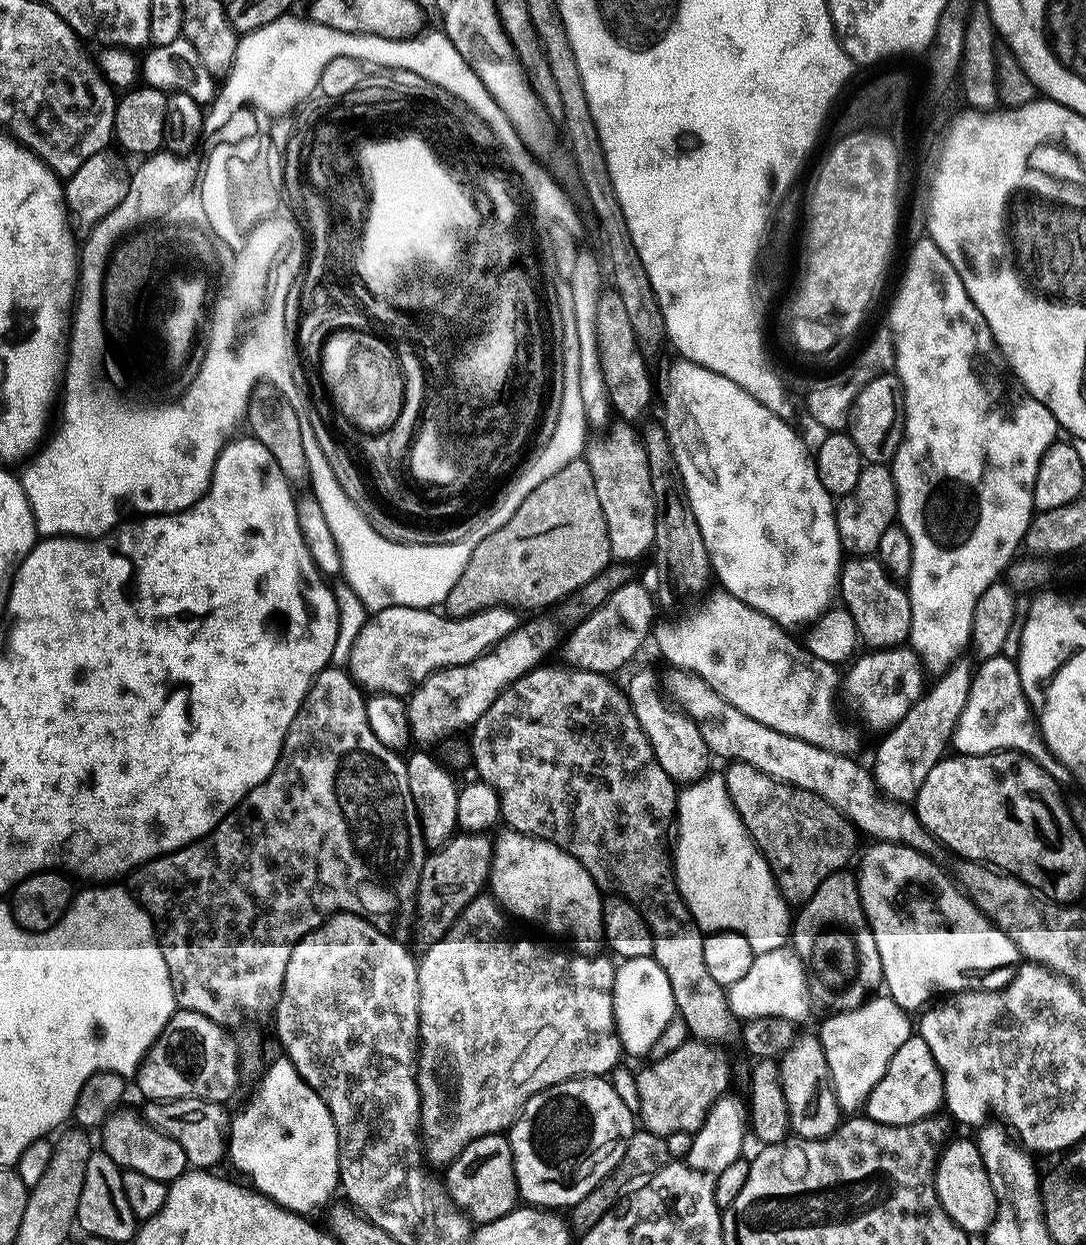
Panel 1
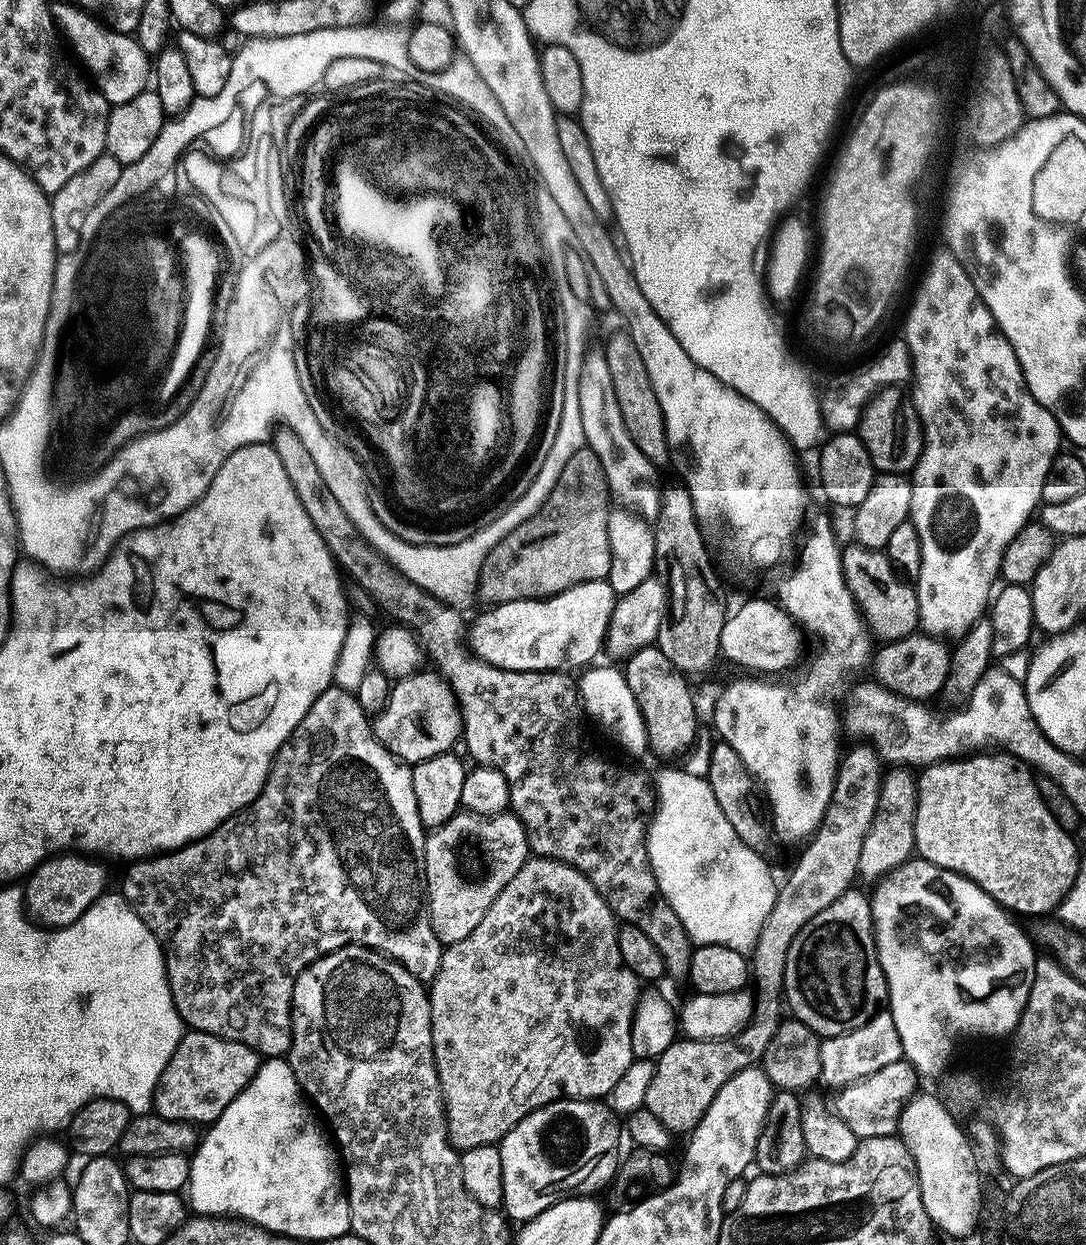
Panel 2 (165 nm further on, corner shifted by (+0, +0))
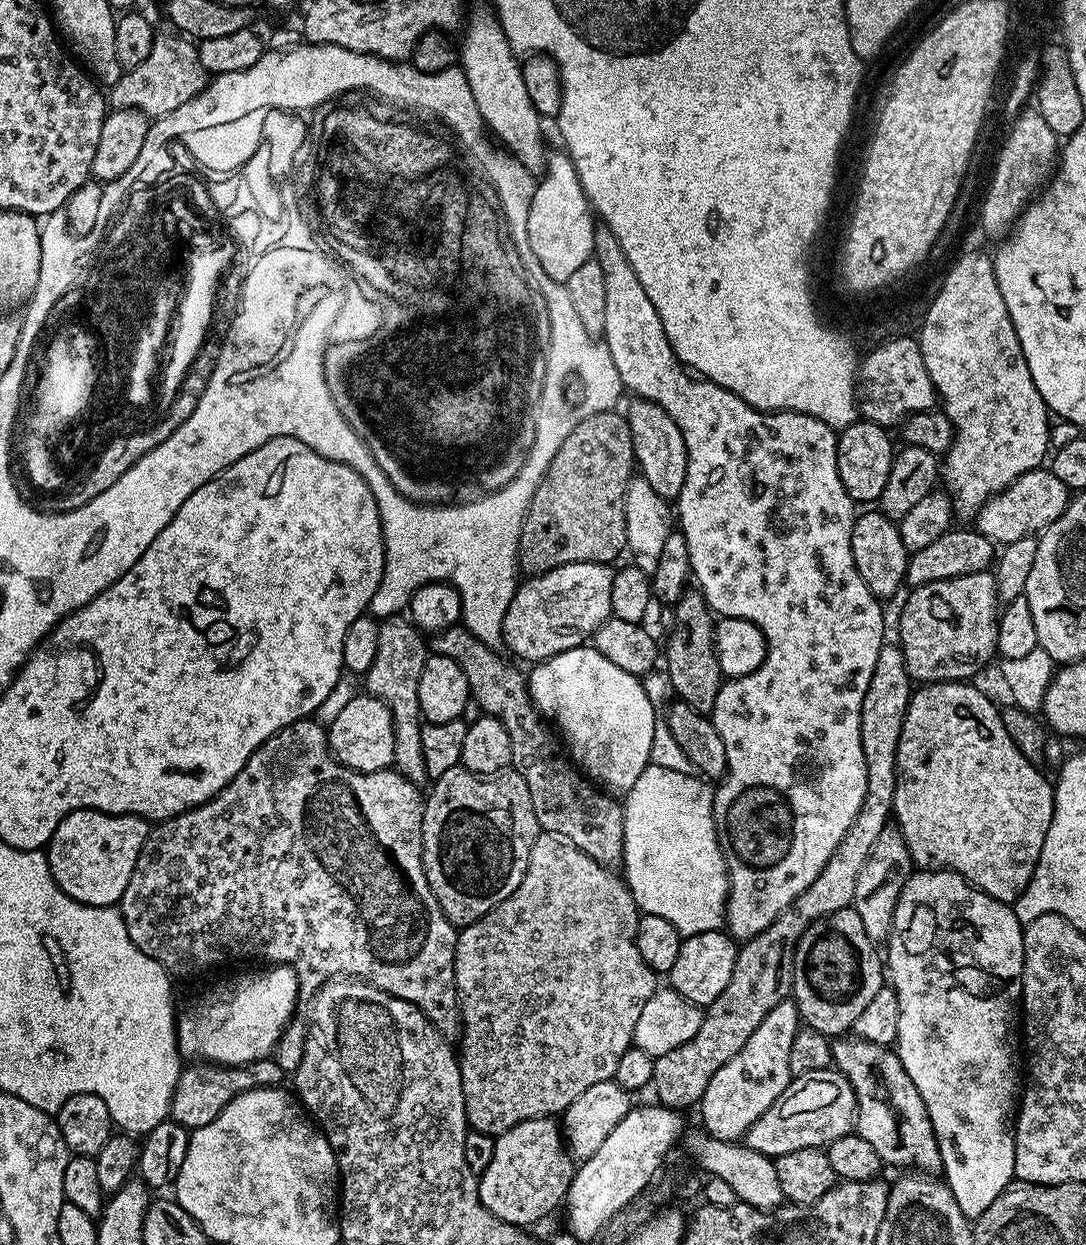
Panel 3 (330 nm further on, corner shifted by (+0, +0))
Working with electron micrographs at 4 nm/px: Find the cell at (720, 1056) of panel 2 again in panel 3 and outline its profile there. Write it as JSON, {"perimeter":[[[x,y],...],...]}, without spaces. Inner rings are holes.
{"perimeter":[[[885,642],[882,650],[878,650],[878,662],[874,662],[874,674],[870,674],[870,686],[866,686],[866,698],[862,698],[862,758],[866,758],[866,794],[862,806],[850,830],[842,838],[842,842],[838,842],[834,854],[830,854],[830,862],[822,866],[822,874],[818,874],[818,878],[814,878],[814,882],[810,882],[810,886],[806,886],[806,890],[798,894],[796,901],[777,920],[770,922],[766,930],[762,930],[762,934],[758,934],[753,940],[745,940],[739,945],[734,962],[734,974],[730,974],[730,982],[726,990],[722,990],[722,994],[718,994],[718,998],[714,998],[714,1002],[707,1005],[702,1026],[698,1026],[698,1034],[694,1034],[690,1042],[655,1057],[652,1065],[651,1087],[656,1088],[655,1099],[665,1108],[685,1110],[684,1108],[690,1107],[691,1104],[692,1107],[699,1105],[701,1098],[706,1094],[706,1086],[710,1086],[710,1078],[714,1078],[714,1074],[718,1074],[718,1070],[726,1066],[726,1062],[730,1062],[730,1058],[734,1058],[734,1054],[738,1054],[742,1046],[746,1046],[750,1034],[758,1030],[762,1018],[766,1018],[766,1014],[770,1014],[774,1006],[789,999],[792,991],[794,954],[804,931],[817,920],[823,920],[825,916],[832,916],[838,910],[851,905],[859,871],[869,858],[878,834],[890,824],[896,789],[898,738],[902,734],[902,722],[913,691],[914,681],[906,670],[906,658],[902,654],[899,643]]]}

